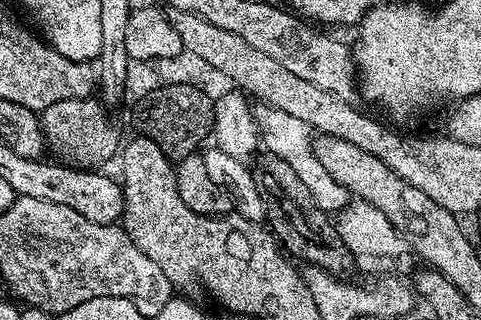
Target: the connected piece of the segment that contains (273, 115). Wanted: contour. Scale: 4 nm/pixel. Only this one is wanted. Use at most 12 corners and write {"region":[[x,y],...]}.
{"region":[[265,103],[254,107],[264,149],[295,170],[330,214],[351,193],[315,158],[307,123]]}

